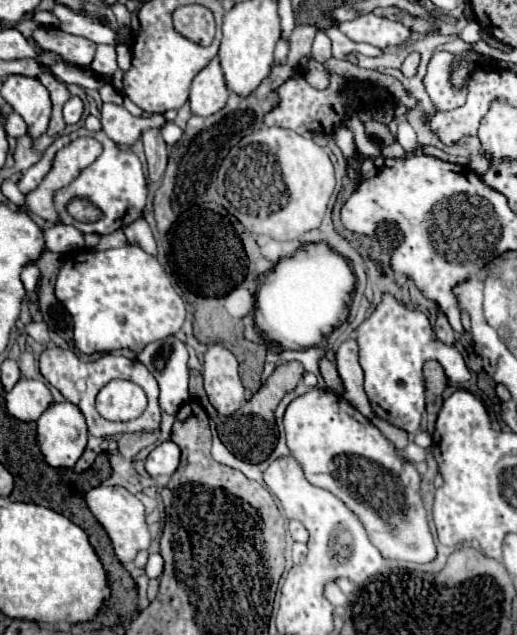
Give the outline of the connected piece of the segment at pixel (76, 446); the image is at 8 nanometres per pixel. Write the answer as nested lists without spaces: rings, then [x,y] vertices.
[[[52,403],[36,421],[38,425],[38,447],[52,467],[74,467],[74,463],[80,459],[82,451],[86,449],[86,439],[88,439],[88,429],[82,411],[70,403]]]

